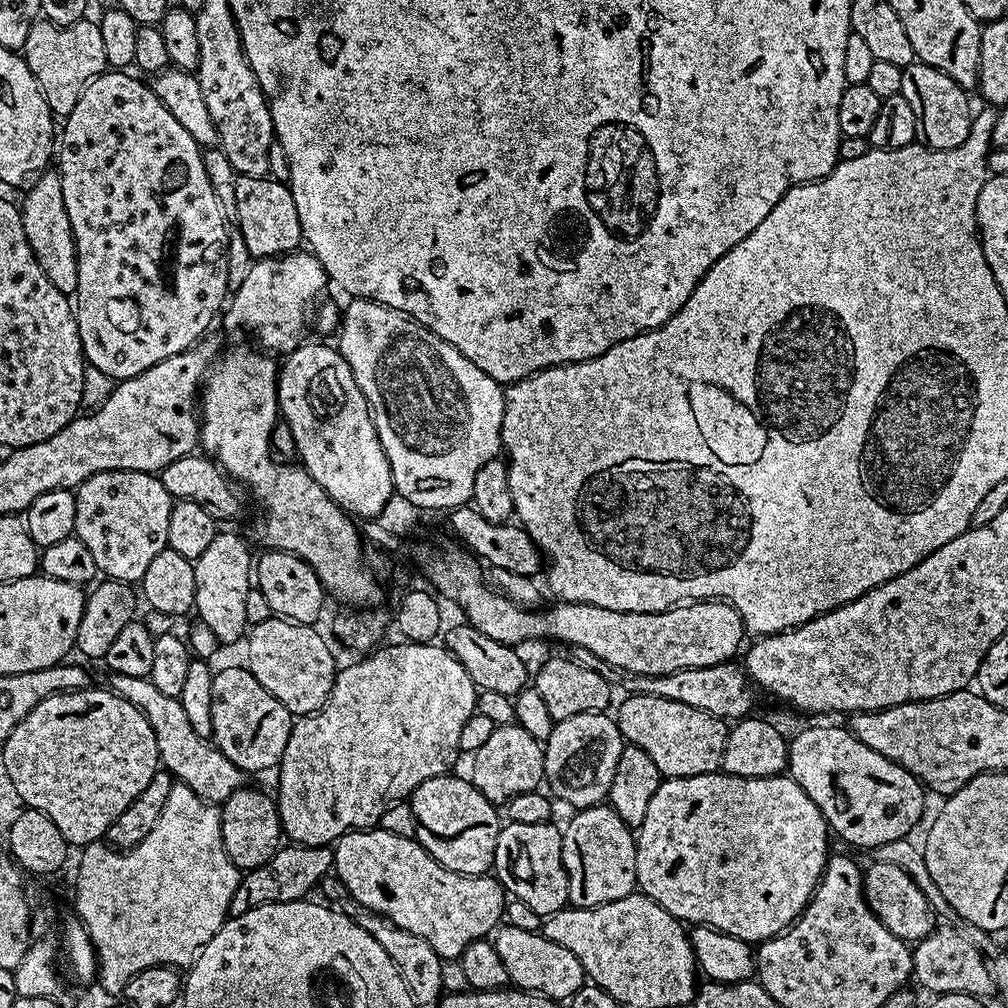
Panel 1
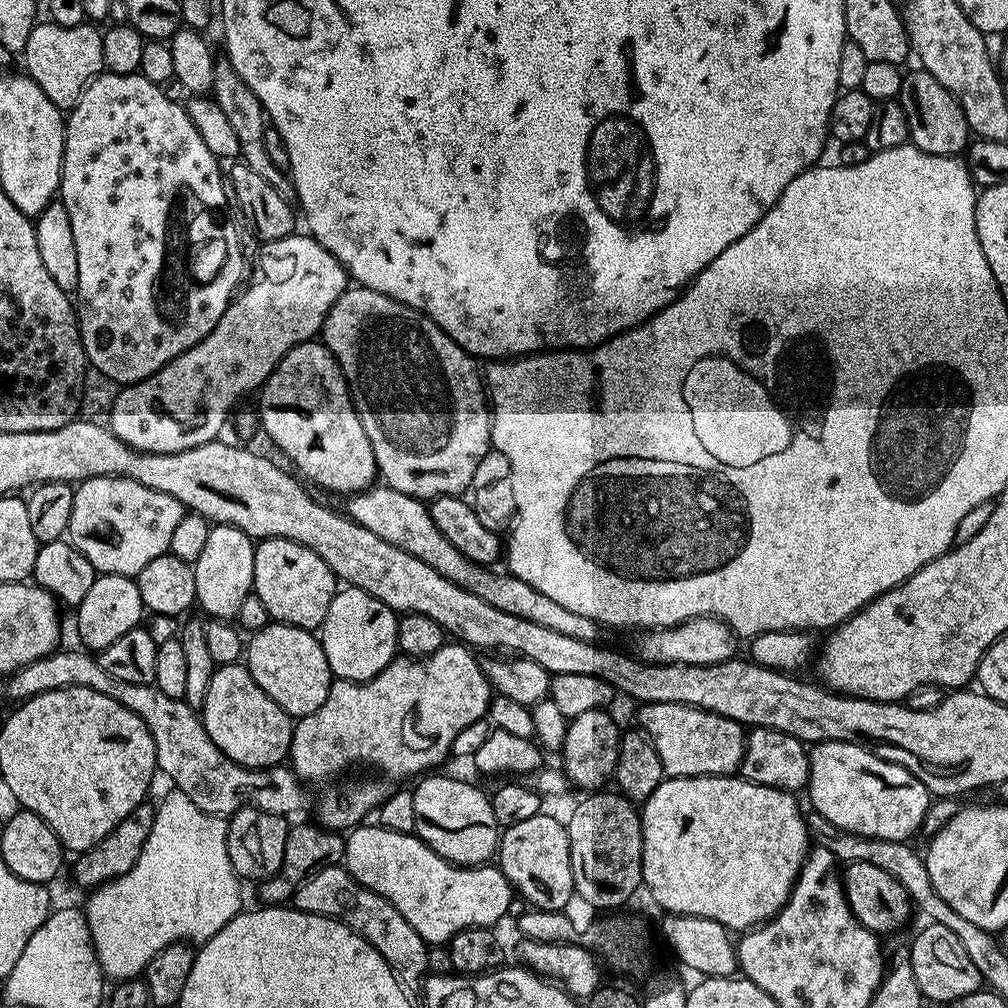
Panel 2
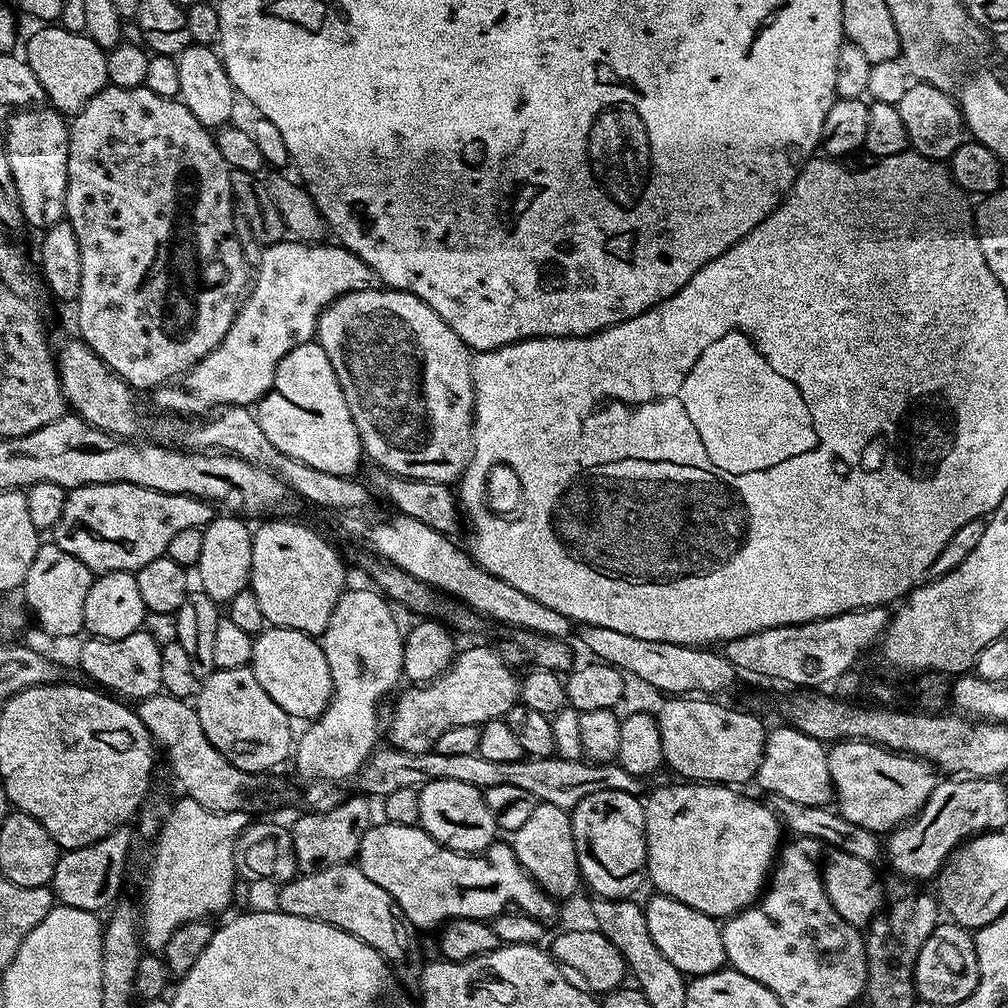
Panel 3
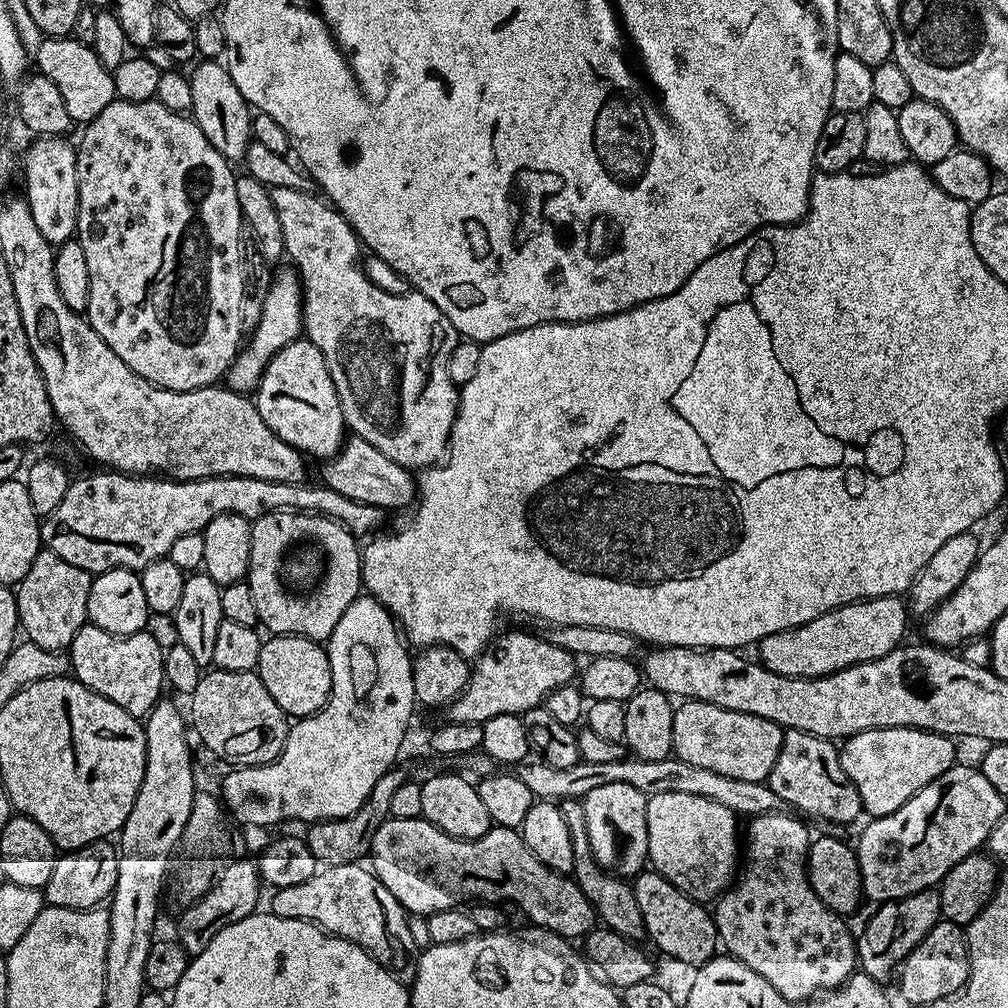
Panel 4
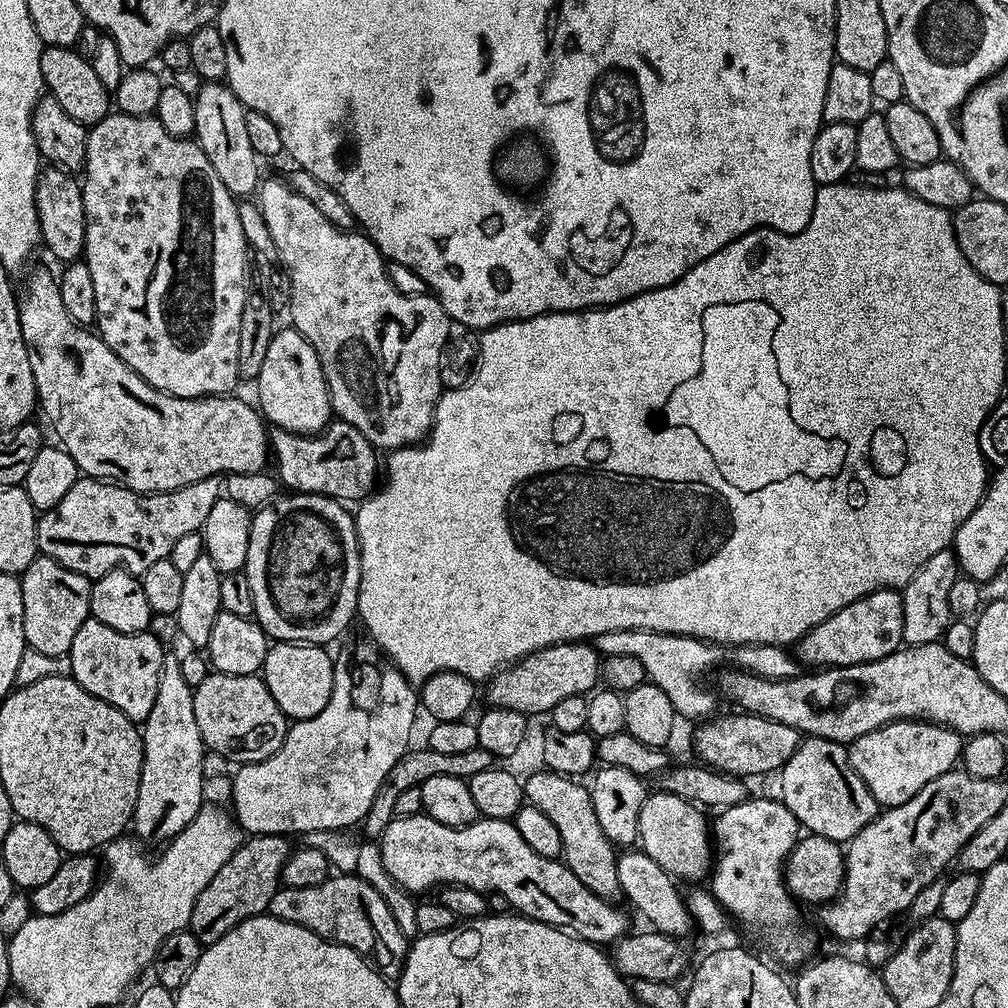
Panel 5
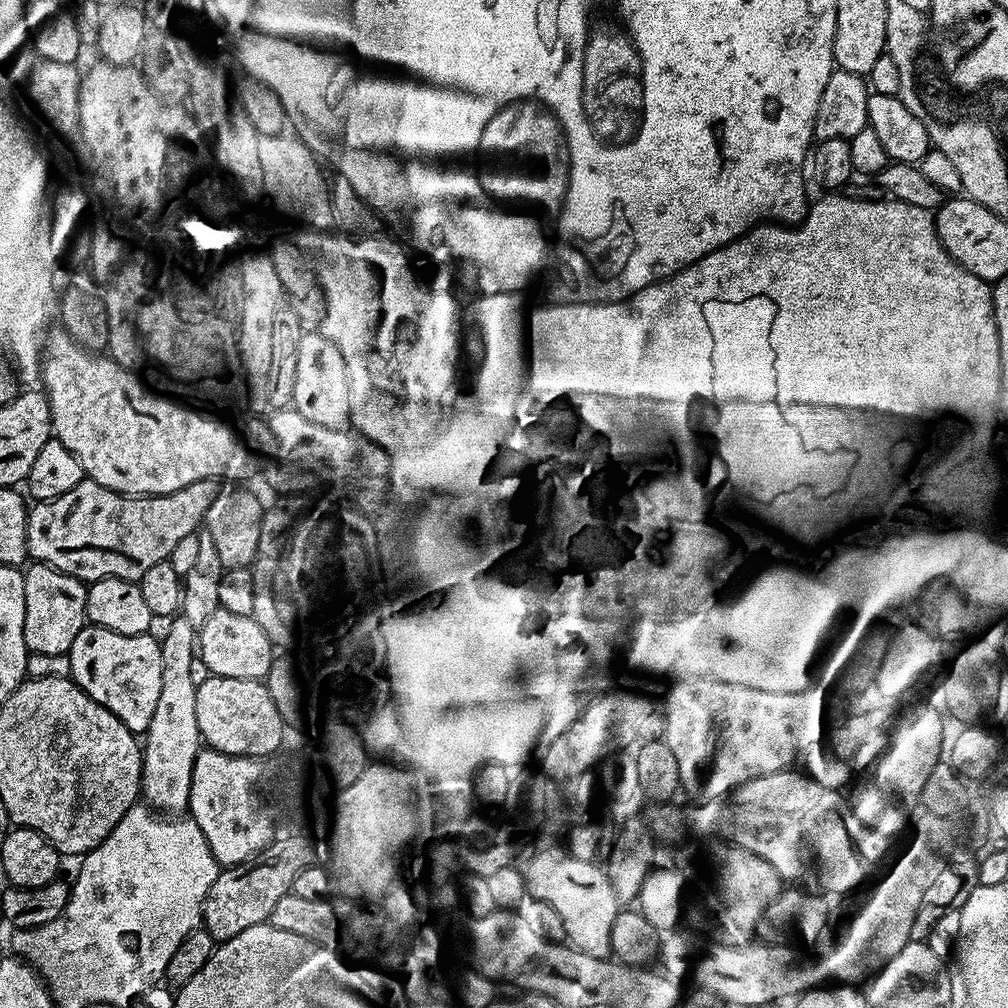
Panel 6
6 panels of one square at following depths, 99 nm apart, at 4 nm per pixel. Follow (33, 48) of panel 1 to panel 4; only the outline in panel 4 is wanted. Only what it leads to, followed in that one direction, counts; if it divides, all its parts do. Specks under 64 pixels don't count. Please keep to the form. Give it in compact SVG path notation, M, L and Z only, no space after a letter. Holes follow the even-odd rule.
M54 36L51 38L41 39L41 44L34 48L34 64L38 67L39 75L50 78L50 82L54 82L54 86L58 88L62 94L62 102L66 104L66 110L70 114L70 118L74 122L87 122L98 118L98 114L102 114L102 110L106 110L106 106L110 106L112 100L117 99L114 90L114 82L112 81L111 71L104 68L99 62L98 56L92 48L91 44L83 44L81 40L69 38L68 36Z

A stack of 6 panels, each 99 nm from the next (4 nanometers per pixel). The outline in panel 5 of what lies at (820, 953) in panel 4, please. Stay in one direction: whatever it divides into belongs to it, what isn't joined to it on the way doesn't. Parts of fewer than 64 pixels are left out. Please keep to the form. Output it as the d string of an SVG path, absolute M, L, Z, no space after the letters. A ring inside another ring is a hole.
M749 798L747 800L743 800L738 806L730 806L729 808L723 809L723 811L721 811L717 816L720 817L718 817L717 820L714 820L714 823L710 828L711 835L714 837L714 852L716 855L714 867L710 872L710 881L712 880L712 884L710 883L710 891L712 893L712 897L722 905L724 911L728 913L729 917L731 917L735 923L737 920L737 922L740 923L746 931L753 932L754 935L761 936L764 940L768 940L772 936L772 948L776 951L776 956L782 963L796 964L795 966L803 966L809 963L814 956L812 951L816 948L816 936L810 929L799 928L799 926L796 925L796 923L800 920L800 912L796 909L796 907L798 907L798 901L796 897L789 892L786 882L784 881L784 862L788 859L788 856L794 850L796 841L799 840L802 835L802 829L798 822L798 818L794 818L794 814L790 814L788 807L776 798L773 798L773 800L755 800L755 798Z

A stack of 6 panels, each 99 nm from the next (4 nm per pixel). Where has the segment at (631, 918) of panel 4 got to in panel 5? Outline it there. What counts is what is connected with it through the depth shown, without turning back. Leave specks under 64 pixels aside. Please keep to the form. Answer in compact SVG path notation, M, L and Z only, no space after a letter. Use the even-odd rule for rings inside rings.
M539 770L529 780L523 781L527 803L533 804L554 826L558 826L558 834L562 834L562 862L590 890L590 894L598 894L598 898L609 902L621 899L622 893L618 882L617 849L602 834L602 826L598 826L598 814L594 814L594 802L591 791L580 785L579 779L561 776L551 770Z

